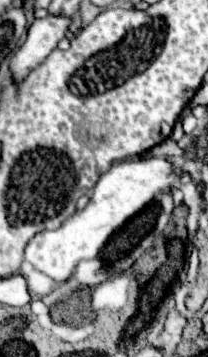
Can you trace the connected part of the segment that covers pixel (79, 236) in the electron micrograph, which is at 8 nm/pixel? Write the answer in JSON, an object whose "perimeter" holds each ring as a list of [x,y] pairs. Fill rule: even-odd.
{"perimeter":[[[162,157],[114,163],[110,171],[106,171],[94,185],[88,205],[82,211],[76,211],[74,215],[70,215],[58,229],[38,233],[26,247],[24,257],[28,257],[28,251],[30,251],[30,259],[26,261],[34,265],[34,269],[62,283],[72,275],[78,261],[96,257],[102,243],[106,243],[108,237],[118,227],[124,225],[124,221],[128,221],[142,207],[146,207],[154,199],[156,193],[170,191],[174,189],[176,183],[186,185],[188,181],[190,181],[188,175],[180,175],[178,171],[174,171],[172,165]]]}

